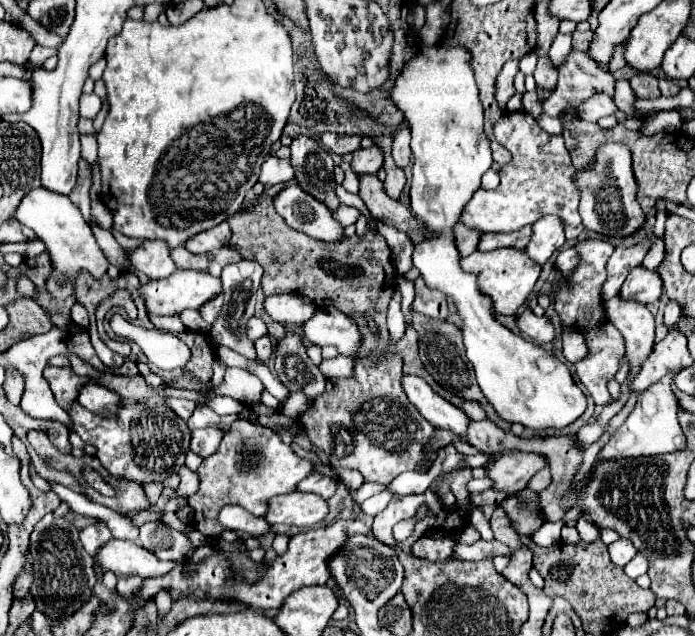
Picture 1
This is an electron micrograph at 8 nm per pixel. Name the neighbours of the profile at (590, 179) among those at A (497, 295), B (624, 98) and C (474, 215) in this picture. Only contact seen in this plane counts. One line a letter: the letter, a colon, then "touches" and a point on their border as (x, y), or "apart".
A: apart
B: apart
C: touches (579, 199)

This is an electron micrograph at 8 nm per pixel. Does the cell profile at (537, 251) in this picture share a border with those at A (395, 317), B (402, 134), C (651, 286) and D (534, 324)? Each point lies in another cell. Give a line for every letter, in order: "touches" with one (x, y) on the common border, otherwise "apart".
A: apart
B: apart
C: apart
D: apart

